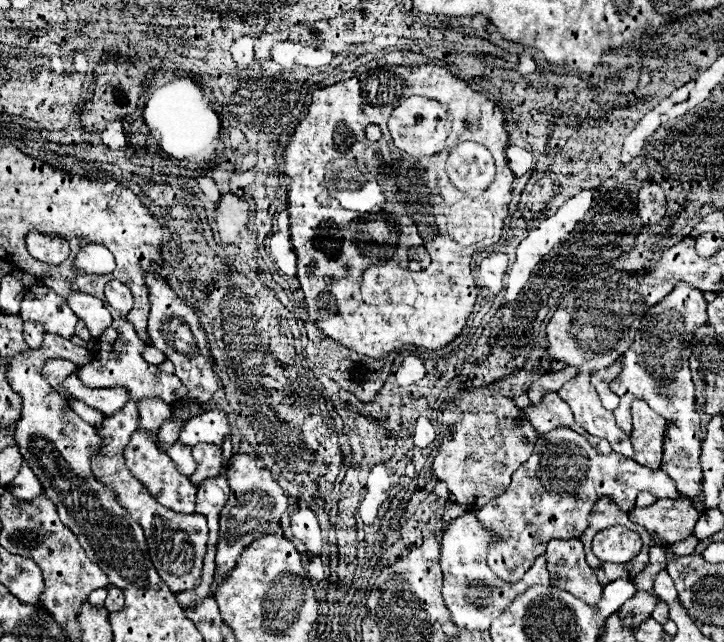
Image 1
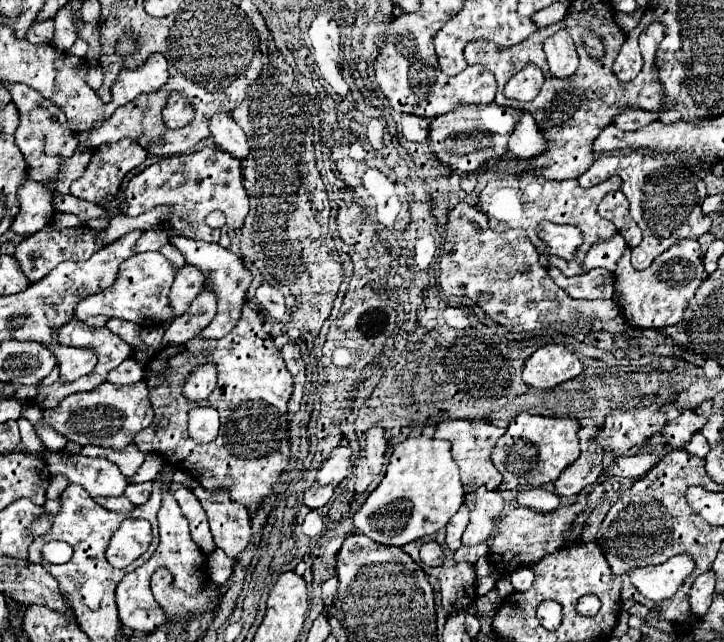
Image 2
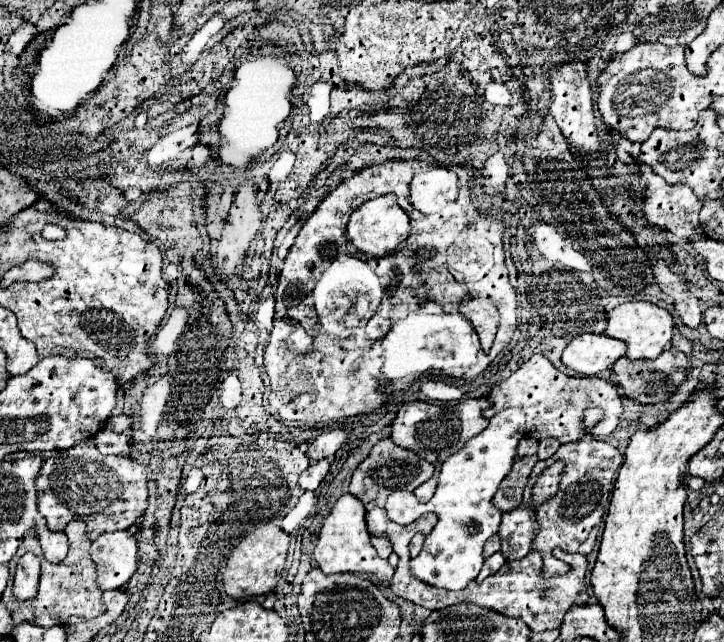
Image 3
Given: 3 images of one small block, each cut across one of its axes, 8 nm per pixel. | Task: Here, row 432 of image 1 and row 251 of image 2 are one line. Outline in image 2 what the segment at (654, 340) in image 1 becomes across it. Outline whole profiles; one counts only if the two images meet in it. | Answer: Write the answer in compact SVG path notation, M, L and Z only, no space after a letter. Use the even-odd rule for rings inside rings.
M684 240L660 254L646 270L634 270L630 264L630 250L624 252L624 258L616 266L616 296L622 300L624 318L638 328L664 328L678 324L684 316L688 300L694 296L696 288L706 278L702 264L702 250L698 240Z

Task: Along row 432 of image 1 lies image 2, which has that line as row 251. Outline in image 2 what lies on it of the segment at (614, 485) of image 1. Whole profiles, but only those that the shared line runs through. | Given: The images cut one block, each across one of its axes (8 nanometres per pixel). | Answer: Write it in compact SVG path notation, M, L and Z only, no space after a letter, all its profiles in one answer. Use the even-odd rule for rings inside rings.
M540 222L536 234L548 246L548 254L564 260L572 260L584 242L582 232L576 226L568 224L562 226L554 222Z

